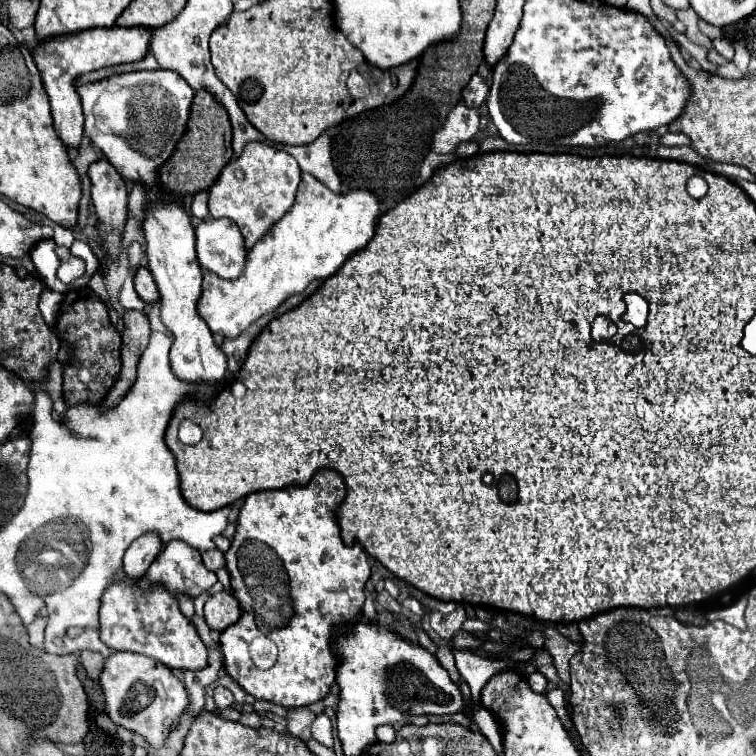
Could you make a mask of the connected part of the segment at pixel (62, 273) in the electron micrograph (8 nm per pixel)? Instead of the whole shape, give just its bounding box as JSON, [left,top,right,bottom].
[56,247,85,282]

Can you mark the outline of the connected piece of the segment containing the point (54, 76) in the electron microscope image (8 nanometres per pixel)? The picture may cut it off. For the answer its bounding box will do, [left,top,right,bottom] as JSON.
[31,28,151,148]

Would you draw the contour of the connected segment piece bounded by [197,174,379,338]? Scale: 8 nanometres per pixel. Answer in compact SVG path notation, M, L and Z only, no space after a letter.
M303 174L297 200L291 210L247 252L245 270L237 280L223 280L203 272L203 294L197 304L211 332L225 338L239 336L263 314L273 312L289 296L301 294L313 280L333 276L343 262L363 250L375 236L379 200L369 190L335 194L311 174Z

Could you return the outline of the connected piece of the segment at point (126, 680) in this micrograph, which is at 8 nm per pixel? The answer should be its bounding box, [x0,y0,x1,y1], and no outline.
[101,652,189,746]

